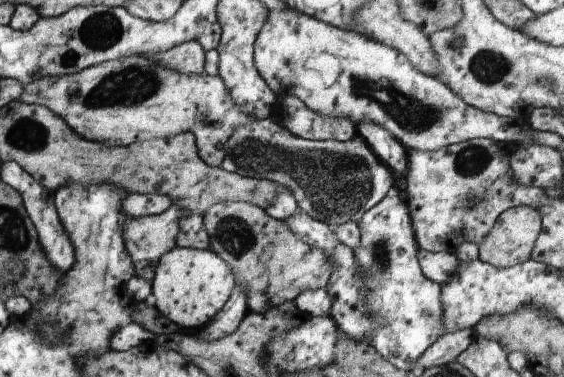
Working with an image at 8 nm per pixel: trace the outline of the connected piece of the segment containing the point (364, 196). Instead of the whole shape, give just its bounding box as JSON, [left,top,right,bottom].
[221,119,392,226]

